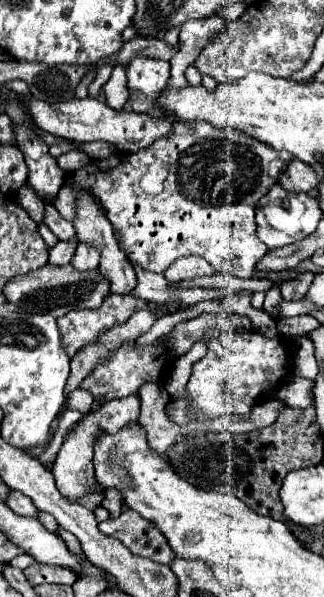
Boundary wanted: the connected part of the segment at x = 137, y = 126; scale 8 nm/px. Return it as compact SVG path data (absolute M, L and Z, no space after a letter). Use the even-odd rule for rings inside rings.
M31 97L31 101L27 101L29 109L31 109L31 117L35 121L35 125L45 131L51 133L55 137L61 139L69 139L69 141L109 141L113 145L117 145L119 151L123 153L137 153L139 149L149 147L153 141L165 137L167 133L171 133L171 123L165 119L157 119L149 113L145 115L137 115L133 111L113 111L109 109L103 101L99 99L69 99L69 101L61 101L61 103L45 103L45 101L37 101L35 97Z

